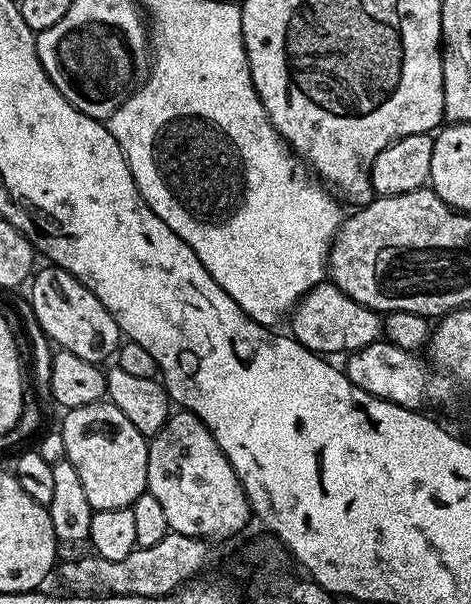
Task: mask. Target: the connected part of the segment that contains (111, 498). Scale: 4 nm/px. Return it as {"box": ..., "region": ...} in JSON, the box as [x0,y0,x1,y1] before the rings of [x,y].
{"box":[60,401,150,511],"region":[[[103,401],[100,403],[93,403],[92,405],[84,405],[83,407],[71,407],[63,415],[66,416],[62,419],[60,430],[64,437],[64,449],[66,450],[65,462],[72,464],[76,469],[80,481],[84,484],[84,494],[88,496],[88,505],[90,507],[93,507],[95,511],[130,507],[136,501],[136,497],[147,494],[146,478],[148,477],[148,449],[150,448],[147,436],[142,435],[140,429],[136,429],[136,425],[132,425],[132,421],[128,421],[128,417],[124,417],[124,413],[120,413],[120,409],[116,409],[114,403]]]}

